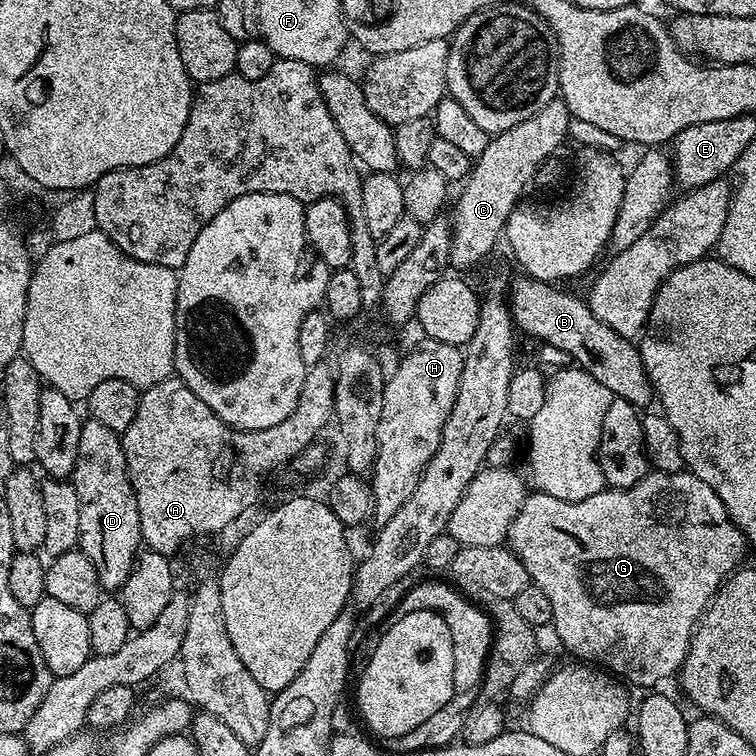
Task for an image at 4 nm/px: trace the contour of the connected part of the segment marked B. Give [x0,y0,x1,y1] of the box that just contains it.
[510,274,654,410]

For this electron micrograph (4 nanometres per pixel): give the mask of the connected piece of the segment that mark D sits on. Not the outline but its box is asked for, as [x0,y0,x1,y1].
[71,418,142,590]

